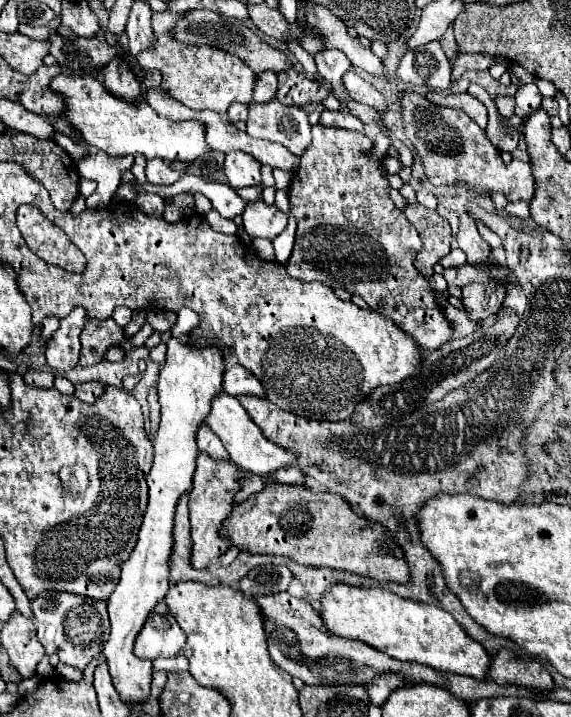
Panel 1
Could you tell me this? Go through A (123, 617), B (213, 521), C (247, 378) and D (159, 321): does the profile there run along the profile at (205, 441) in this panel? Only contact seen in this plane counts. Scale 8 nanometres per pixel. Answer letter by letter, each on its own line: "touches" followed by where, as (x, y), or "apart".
A: touches (196, 438)
B: touches (212, 456)
C: apart
D: apart

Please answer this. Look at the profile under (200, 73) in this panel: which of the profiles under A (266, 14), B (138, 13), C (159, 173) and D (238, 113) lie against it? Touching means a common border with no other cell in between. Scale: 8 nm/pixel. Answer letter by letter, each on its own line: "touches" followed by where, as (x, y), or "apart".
A: apart
B: touches (153, 36)
C: apart
D: touches (233, 103)

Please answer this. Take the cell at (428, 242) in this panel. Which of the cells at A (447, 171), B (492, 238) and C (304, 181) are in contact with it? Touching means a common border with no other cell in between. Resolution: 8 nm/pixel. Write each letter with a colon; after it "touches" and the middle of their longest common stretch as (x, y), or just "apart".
A: apart
B: apart
C: touches (421, 245)

